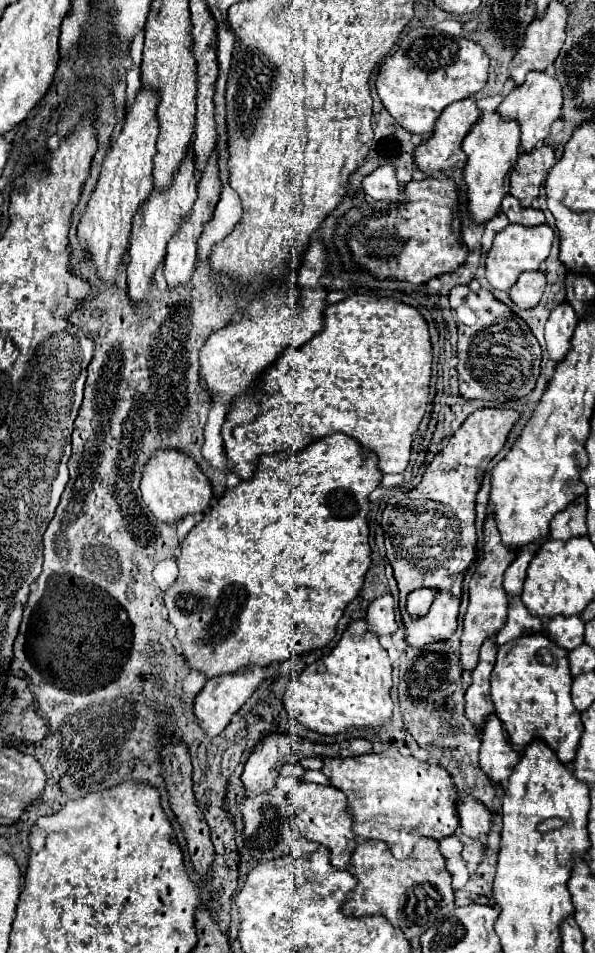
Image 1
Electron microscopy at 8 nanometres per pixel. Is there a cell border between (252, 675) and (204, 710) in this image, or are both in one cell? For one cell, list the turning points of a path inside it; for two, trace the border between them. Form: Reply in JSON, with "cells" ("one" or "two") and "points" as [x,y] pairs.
{"cells":"one","points":[[214,714]]}

